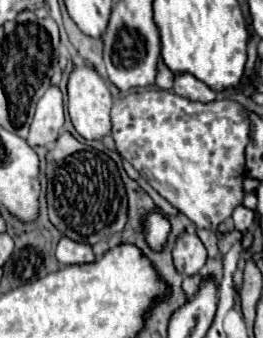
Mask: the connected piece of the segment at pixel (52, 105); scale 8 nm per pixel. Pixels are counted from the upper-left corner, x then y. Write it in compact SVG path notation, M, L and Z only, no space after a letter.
M49 87L47 93L39 99L35 117L31 121L31 131L27 143L31 147L51 147L63 131L65 107L59 87Z

